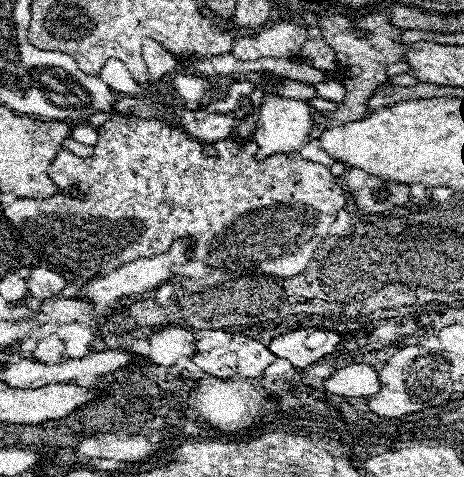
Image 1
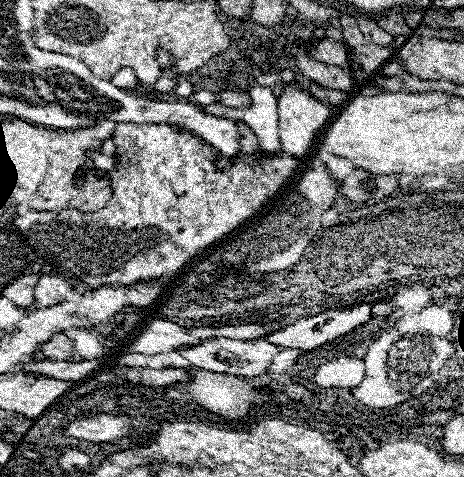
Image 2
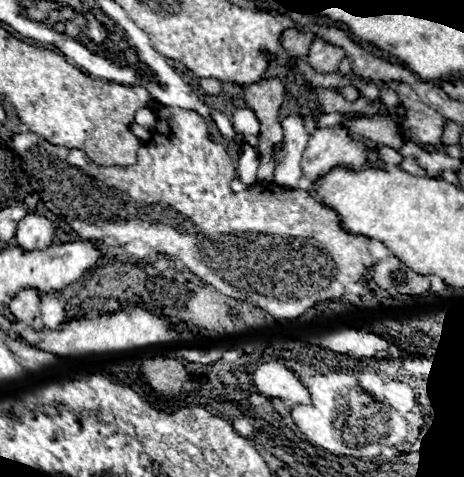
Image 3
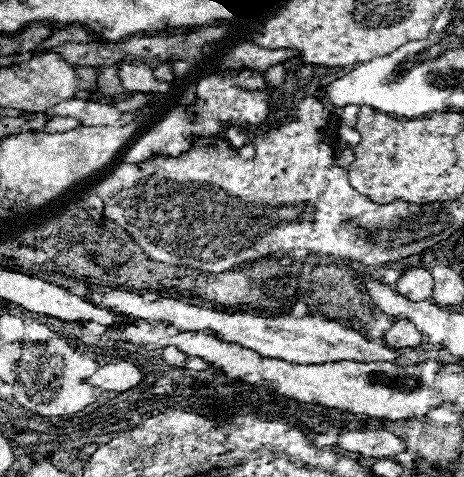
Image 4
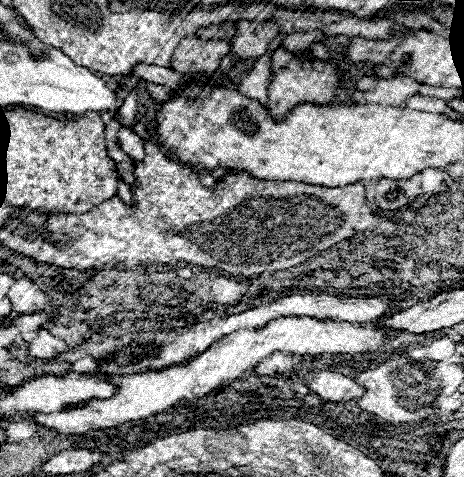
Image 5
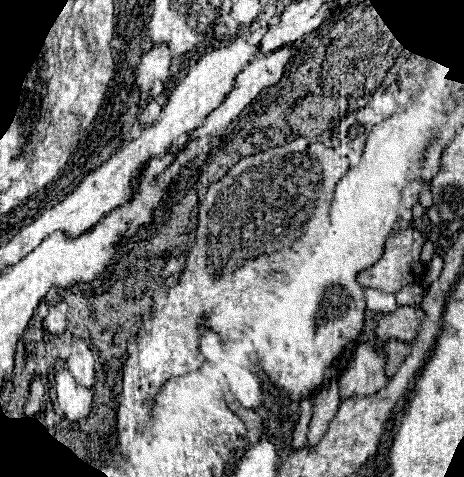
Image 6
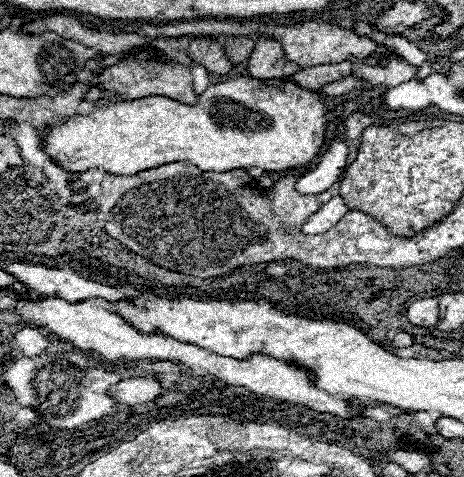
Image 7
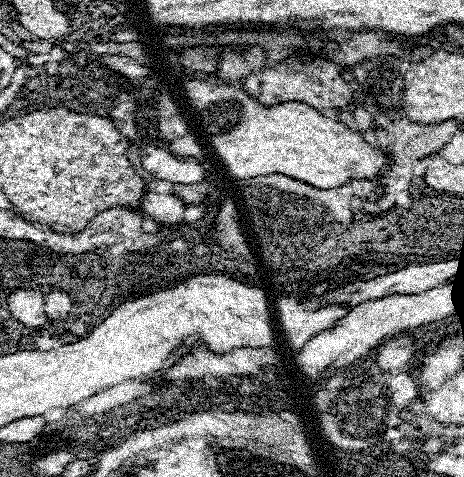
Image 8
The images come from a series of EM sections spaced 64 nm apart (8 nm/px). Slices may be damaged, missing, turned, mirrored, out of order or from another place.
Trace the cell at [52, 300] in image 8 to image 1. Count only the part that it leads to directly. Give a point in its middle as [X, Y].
[42, 283]

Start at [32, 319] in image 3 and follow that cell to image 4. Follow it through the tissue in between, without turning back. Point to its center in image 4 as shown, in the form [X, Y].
[403, 334]

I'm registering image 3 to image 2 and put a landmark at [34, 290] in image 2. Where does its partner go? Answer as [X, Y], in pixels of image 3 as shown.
[20, 223]

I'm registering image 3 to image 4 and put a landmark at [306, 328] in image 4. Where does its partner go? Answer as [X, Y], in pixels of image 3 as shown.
[120, 328]

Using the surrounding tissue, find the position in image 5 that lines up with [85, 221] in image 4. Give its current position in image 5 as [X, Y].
[366, 245]

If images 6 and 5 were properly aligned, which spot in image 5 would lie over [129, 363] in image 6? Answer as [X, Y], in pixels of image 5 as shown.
[59, 260]

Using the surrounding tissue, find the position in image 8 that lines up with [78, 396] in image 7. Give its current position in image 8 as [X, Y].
[347, 416]

